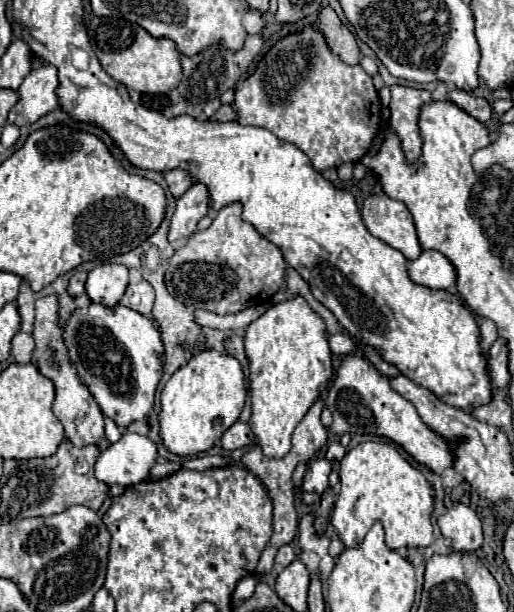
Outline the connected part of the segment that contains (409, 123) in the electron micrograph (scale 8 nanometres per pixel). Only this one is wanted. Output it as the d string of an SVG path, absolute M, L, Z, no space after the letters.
M390 87L390 119L388 127L392 133L400 137L402 151L408 163L414 163L422 155L422 137L418 129L418 117L426 103L432 103L432 95L428 91L412 89L412 87Z

